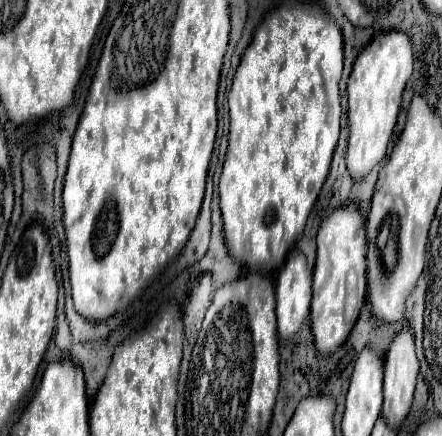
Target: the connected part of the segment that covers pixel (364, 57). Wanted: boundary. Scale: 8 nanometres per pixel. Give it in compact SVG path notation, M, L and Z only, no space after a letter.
M401 31L375 35L371 43L357 55L347 83L349 97L349 153L347 169L355 181L363 179L383 157L401 107L405 83L413 71L413 49L409 37Z

